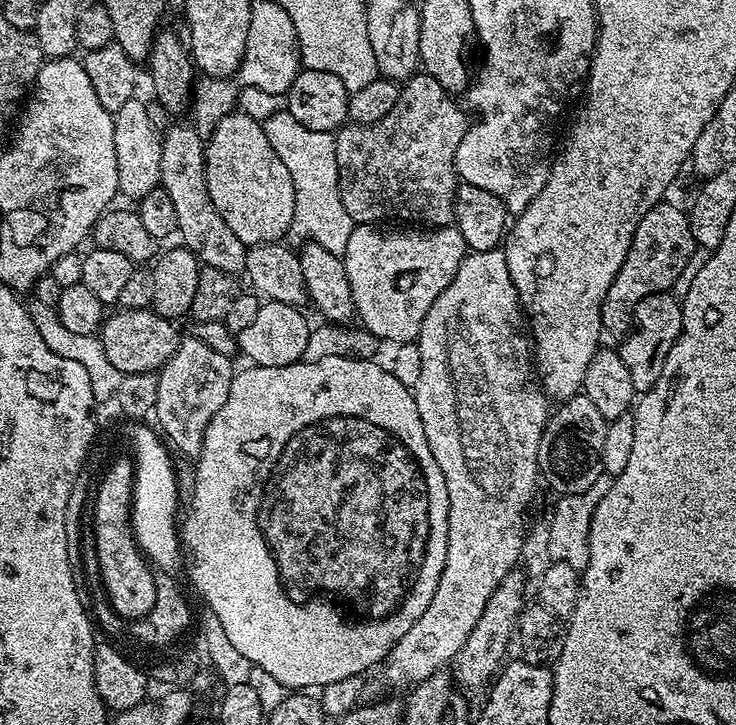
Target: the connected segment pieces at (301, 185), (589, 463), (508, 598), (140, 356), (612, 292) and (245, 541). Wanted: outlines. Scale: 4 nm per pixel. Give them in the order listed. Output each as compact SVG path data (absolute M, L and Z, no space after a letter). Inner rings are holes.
M287 110L274 113L269 120L263 121L263 125L266 138L270 138L274 146L274 154L282 158L282 163L286 165L286 170L290 170L290 179L294 182L291 235L301 236L301 241L324 246L330 250L330 254L343 257L354 225L350 214L346 214L346 206L342 206L340 197L335 135L322 130L309 130Z
M583 394L571 396L563 401L560 408L551 413L548 424L538 446L536 466L539 475L553 488L556 496L582 494L582 490L594 486L600 476L605 475L602 466L602 446L606 446L606 430L609 421L602 418L602 413Z
M520 570L508 572L506 578L502 578L502 582L498 582L498 590L494 590L494 594L490 594L490 602L486 602L482 615L478 617L478 623L474 625L474 630L470 630L470 638L466 638L466 646L462 646L462 650L456 655L454 680L461 689L481 688L484 690L491 685L509 655L509 653L507 654L508 643L511 640L513 643L514 637L517 635L520 611L523 610L525 603L523 574L520 573Z
M125 308L109 315L100 326L98 333L106 356L120 373L148 372L161 369L174 354L182 339L182 332L173 321L162 318L157 312L147 308Z
M661 202L655 204L638 222L638 230L634 230L634 238L630 242L630 250L626 254L626 262L618 270L614 282L610 282L610 290L606 290L606 298L602 298L602 314L600 326L617 338L623 338L632 331L636 323L634 310L642 298L650 294L658 294L672 289L679 274L686 267L698 247L694 234L690 230L688 212L680 209L676 204Z
M332 357L332 358L323 358L323 359L319 359L319 361L318 361L318 363L317 363L317 364L307 364L307 363L305 363L305 362L297 362L297 363L294 363L294 364L291 364L291 365L290 365L290 366L266 366L266 367L265 367L265 368L257 368L257 367L255 367L255 366L248 366L248 369L246 369L246 370L245 370L245 372L242 372L242 370L240 370L240 371L237 371L237 372L236 372L236 373L235 373L235 376L234 376L234 378L233 378L233 380L232 380L232 385L231 385L231 386L230 386L230 392L229 392L229 397L228 397L228 398L226 398L226 402L225 402L225 405L224 405L224 406L222 406L222 408L221 408L221 409L220 409L220 410L218 410L218 412L217 412L217 413L216 413L216 414L215 414L215 415L214 415L214 418L213 418L213 420L212 420L212 421L211 421L211 422L210 422L210 424L209 424L209 425L208 425L208 426L206 426L206 432L205 432L205 440L204 440L204 441L203 441L203 442L202 442L202 444L201 444L201 452L200 452L200 455L199 455L199 457L198 457L198 459L197 459L197 460L196 460L196 461L195 461L195 464L196 464L196 463L197 463L197 464L196 464L196 485L194 485L194 486L193 486L193 488L192 488L192 509L190 509L190 510L189 510L189 512L188 512L188 517L186 517L186 518L185 518L185 520L184 520L184 517L183 517L183 520L182 520L182 544L183 544L183 547L184 547L184 548L185 548L185 549L186 549L186 556L187 556L187 559L188 559L188 556L189 556L189 558L190 558L190 559L192 559L192 565L190 565L190 566L189 566L189 568L188 568L188 572L189 572L189 574L190 574L190 575L192 575L192 584L193 584L193 586L194 586L194 587L196 587L196 588L197 588L197 590L198 590L198 591L200 591L200 596L201 596L201 598L202 598L202 599L204 599L204 600L205 600L205 601L203 601L203 603L204 603L204 604L205 604L205 605L206 605L206 607L208 607L208 608L209 608L209 609L210 609L210 610L214 610L214 613L215 613L215 614L216 614L216 615L217 615L217 616L218 616L218 619L219 619L219 621L220 621L220 622L222 622L222 627L223 627L223 629L224 629L224 630L226 630L226 635L227 635L227 637L228 637L228 638L230 638L230 641L231 641L231 645L233 645L233 646L234 646L234 647L235 647L235 649L237 649L237 650L238 650L238 651L239 651L239 653L241 653L241 654L242 654L242 655L243 655L243 657L245 657L245 658L248 658L248 659L249 659L249 660L250 660L250 662L251 662L251 663L252 663L252 665L254 665L254 666L255 666L255 667L258 667L258 668L261 668L261 669L262 669L262 670L266 670L266 674L270 674L270 675L271 675L271 676L272 676L272 677L274 677L274 678L278 678L278 682L279 682L279 683L280 683L280 684L281 684L281 686L282 686L282 687L284 687L284 688L285 688L285 690L319 690L319 689L321 689L321 688L323 688L323 687L324 687L324 685L326 685L326 684L329 684L329 683L330 683L330 682L338 682L338 678L350 678L350 677L351 677L351 676L358 676L358 675L361 675L361 674L364 674L364 673L367 673L367 671L366 671L366 670L367 670L367 668L372 668L372 667L374 667L374 666L375 666L375 664L376 664L376 667L377 667L377 665L379 665L379 664L380 664L380 663L381 663L381 662L382 662L382 661L383 661L383 660L385 660L385 659L386 659L386 658L387 658L387 657L388 657L388 651L389 651L389 650L390 650L390 649L392 649L392 648L393 648L393 647L394 647L394 645L396 645L396 643L397 643L397 642L398 642L398 640L399 640L399 639L400 639L400 638L402 638L402 636L403 636L403 635L404 635L404 634L406 634L406 632L407 632L407 631L408 631L408 630L410 630L410 626L414 626L414 622L418 622L418 618L422 618L422 614L423 614L423 613L424 613L424 611L425 611L425 610L426 610L426 606L430 606L430 598L434 598L434 590L438 590L438 578L442 578L442 570L443 570L443 569L444 569L444 567L445 567L445 566L446 566L446 538L447 538L447 537L448 537L448 519L449 519L449 518L450 518L450 502L449 502L449 501L448 501L448 495L447 495L447 494L446 494L446 478L442 478L442 470L438 470L438 462L434 462L434 454L433 454L433 453L432 453L432 451L430 451L430 442L426 442L426 430L422 430L422 418L421 418L421 417L420 417L420 415L419 415L419 414L418 414L418 406L417 406L417 405L416 405L416 398L415 398L415 395L414 395L414 392L413 392L413 389L412 389L412 388L411 388L411 387L409 387L409 385L406 385L406 384L403 384L403 383L402 383L402 382L398 382L398 378L394 378L394 374L393 374L393 373L392 373L392 372L391 372L391 371L390 371L390 370L389 370L389 369L388 369L388 368L387 368L387 367L385 367L385 365L384 365L384 368L383 368L383 366L382 366L382 365L380 365L380 364L378 364L378 363L379 363L379 362L377 362L377 361L376 361L376 360L375 360L375 359L371 359L371 360L355 360L355 359L352 359L352 358L350 358L350 357ZM260 524L274 524L274 530L276 530L276 526L278 526L278 528L280 528L280 526L282 526L282 528L290 528L290 530L316 530L316 562L315 562L315 563L314 563L314 564L313 564L313 565L314 565L314 570L311 570L311 571L309 571L309 573L310 573L310 578L306 578L306 575L304 575L304 582L303 582L303 581L299 581L299 582L297 582L297 584L296 584L296 585L295 585L295 586L294 586L294 596L288 596L288 595L286 595L286 594L285 594L285 593L284 593L284 592L283 592L283 591L282 591L282 590L281 590L281 589L280 589L280 588L279 588L279 586L280 586L280 583L279 583L279 582L278 582L278 581L276 581L276 579L275 579L275 576L274 576L274 572L272 572L272 569L273 569L273 567L272 567L272 562L270 562L270 558L268 558L268 556L266 556L266 548L264 548L264 542L262 542L262 538L260 538L260 534L262 534L262 532L260 532Z

